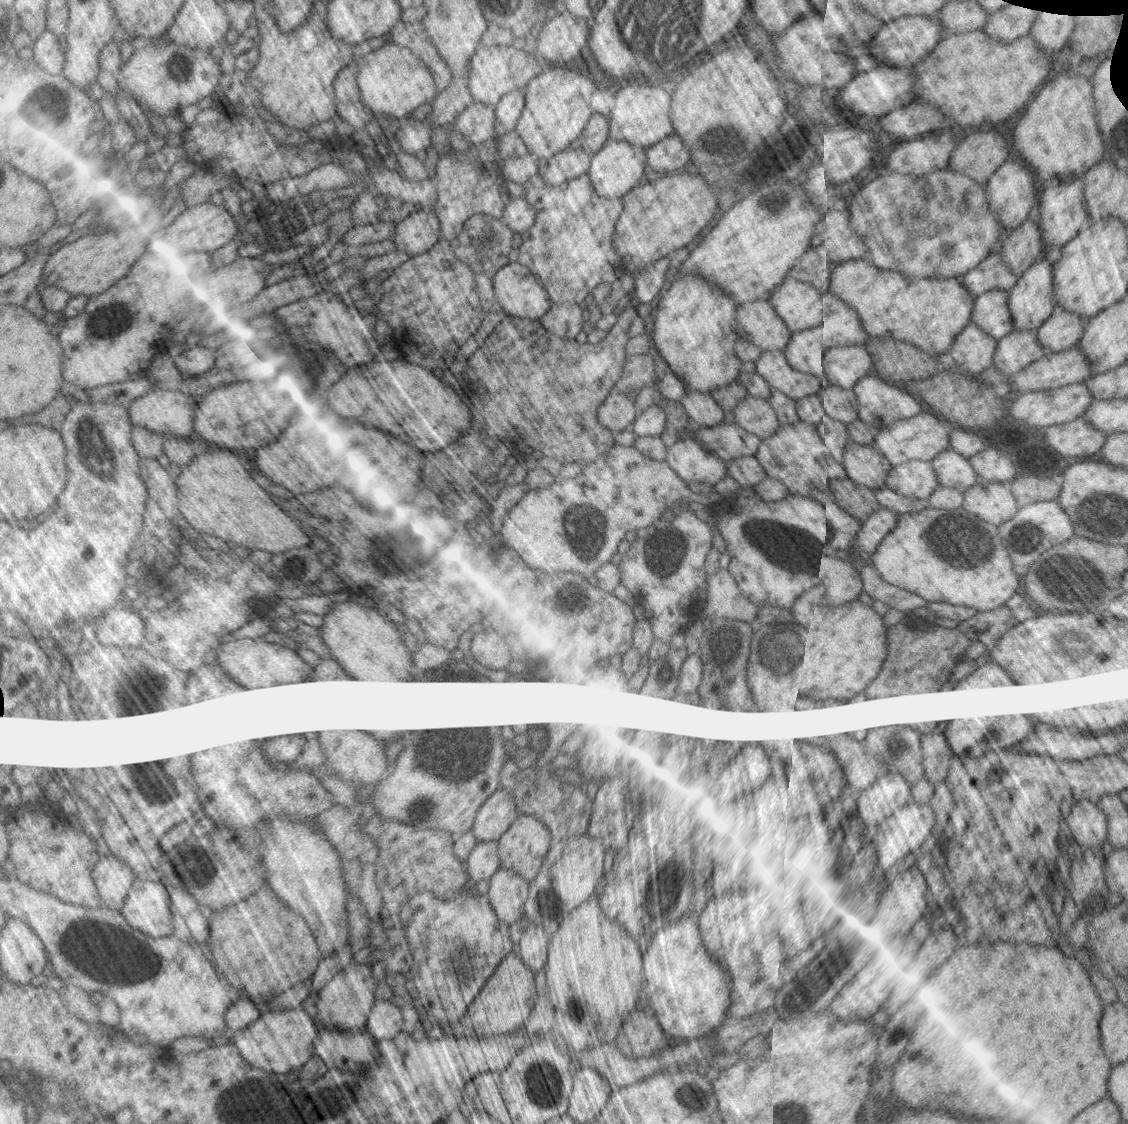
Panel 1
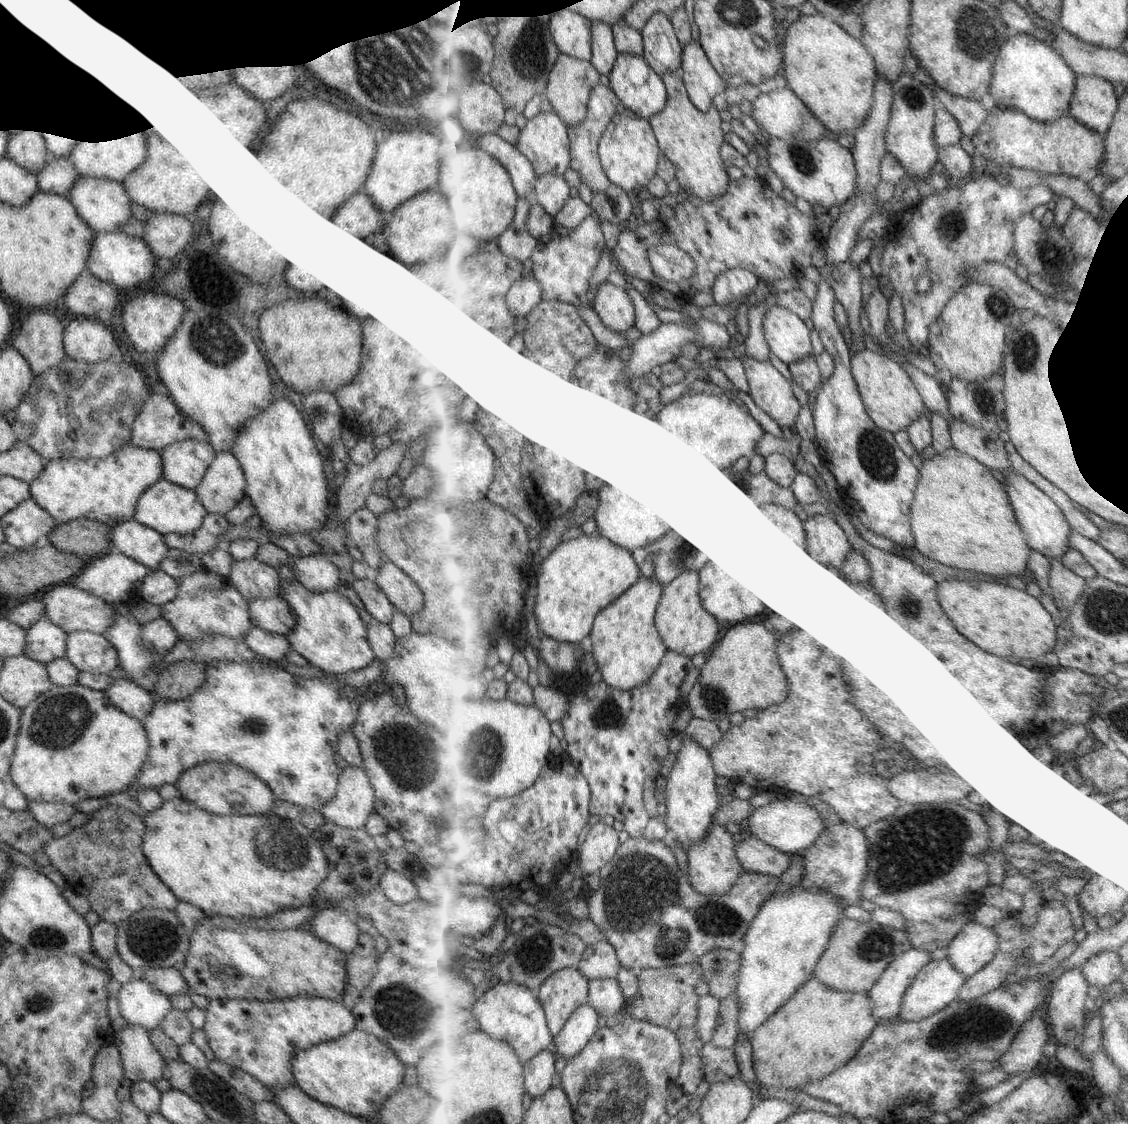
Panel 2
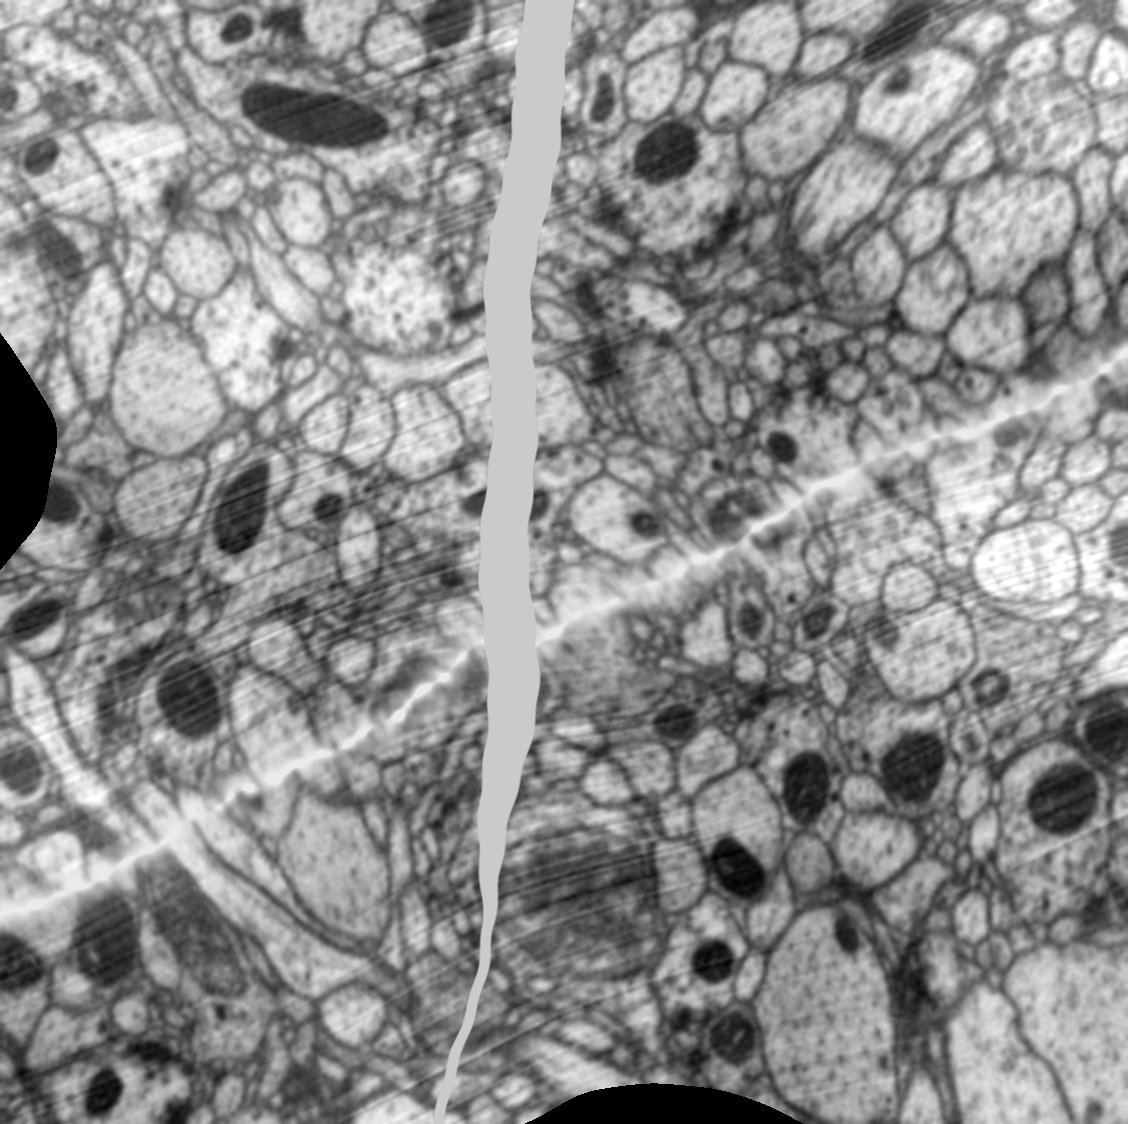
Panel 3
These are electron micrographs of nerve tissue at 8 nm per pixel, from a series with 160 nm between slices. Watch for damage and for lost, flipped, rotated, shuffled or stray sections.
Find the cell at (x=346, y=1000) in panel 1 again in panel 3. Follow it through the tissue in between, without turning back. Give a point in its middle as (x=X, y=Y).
(x=416, y=921)

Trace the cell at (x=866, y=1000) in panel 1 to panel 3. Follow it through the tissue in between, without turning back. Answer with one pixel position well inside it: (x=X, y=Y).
(x=971, y=919)

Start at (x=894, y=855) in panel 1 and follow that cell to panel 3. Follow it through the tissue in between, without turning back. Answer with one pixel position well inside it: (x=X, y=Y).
(x=976, y=790)

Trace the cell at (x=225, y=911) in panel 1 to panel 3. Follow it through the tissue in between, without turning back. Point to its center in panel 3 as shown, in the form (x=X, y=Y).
(x=331, y=863)

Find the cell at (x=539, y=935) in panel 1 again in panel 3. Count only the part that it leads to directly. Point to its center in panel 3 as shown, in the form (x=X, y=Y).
(x=674, y=811)

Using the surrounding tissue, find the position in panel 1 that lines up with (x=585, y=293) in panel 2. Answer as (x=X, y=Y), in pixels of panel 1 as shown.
(x=447, y=212)

